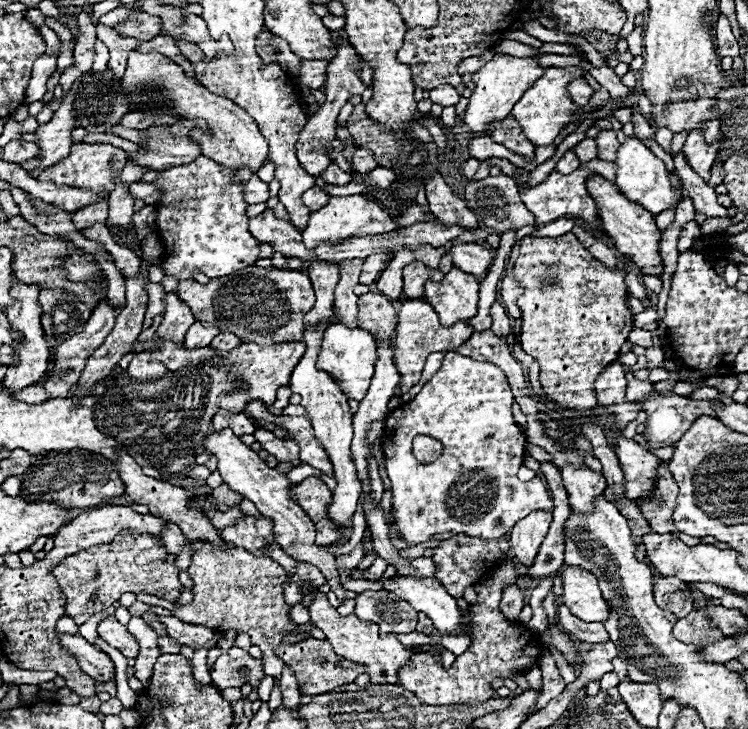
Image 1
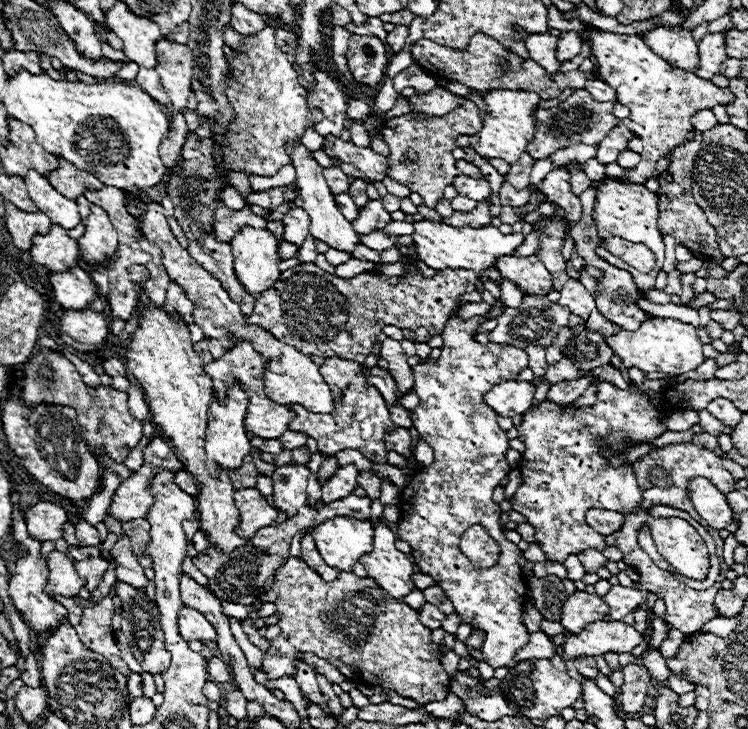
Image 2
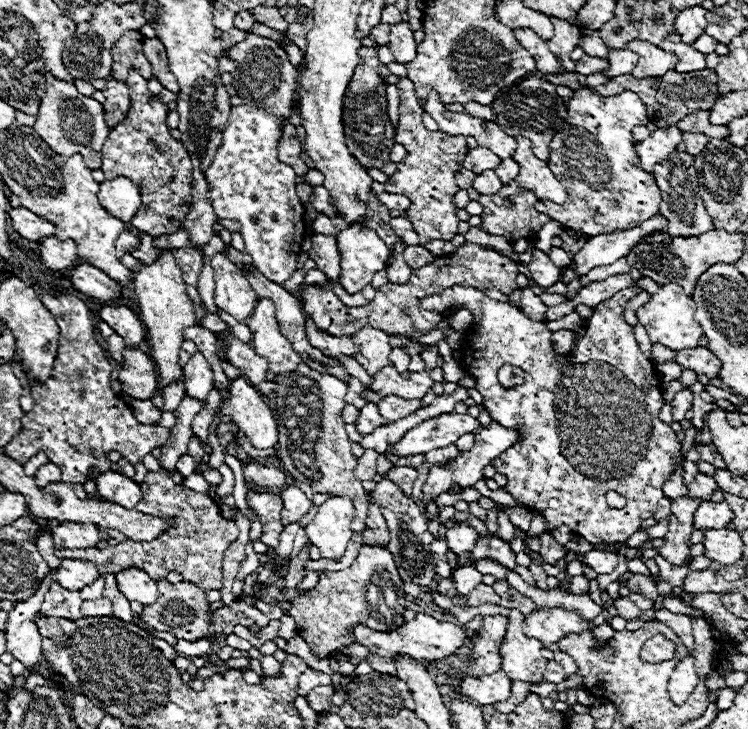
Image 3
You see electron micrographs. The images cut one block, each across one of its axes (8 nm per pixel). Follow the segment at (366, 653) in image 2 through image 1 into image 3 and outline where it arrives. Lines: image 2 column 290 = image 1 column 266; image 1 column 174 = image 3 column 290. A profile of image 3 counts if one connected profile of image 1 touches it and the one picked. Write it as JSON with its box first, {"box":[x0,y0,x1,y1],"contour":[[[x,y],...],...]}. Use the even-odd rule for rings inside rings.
{"box":[288,546,406,658],"contour":[[[362,546],[356,562],[340,572],[324,572],[320,574],[318,584],[306,594],[298,594],[290,604],[288,616],[296,620],[298,636],[306,640],[310,650],[318,658],[332,656],[344,646],[354,644],[350,636],[350,628],[356,624],[364,624],[378,632],[390,632],[404,624],[406,612],[406,592],[402,588],[402,578],[398,578],[398,568],[392,560],[388,548],[382,546]],[[368,584],[376,584],[380,590],[366,590]]]}

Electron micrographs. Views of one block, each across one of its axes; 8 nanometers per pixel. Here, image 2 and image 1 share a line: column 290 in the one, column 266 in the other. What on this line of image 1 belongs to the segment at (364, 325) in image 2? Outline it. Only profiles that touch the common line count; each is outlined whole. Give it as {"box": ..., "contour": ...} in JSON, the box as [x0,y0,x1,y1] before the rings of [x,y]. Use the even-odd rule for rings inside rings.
{"box":[178,266,314,346],"contour":[[[246,266],[230,278],[214,278],[208,284],[182,280],[178,298],[190,306],[194,318],[206,328],[216,326],[220,332],[232,332],[240,342],[258,342],[260,346],[276,346],[278,342],[296,342],[304,332],[304,316],[314,306],[312,282],[304,272]]]}

